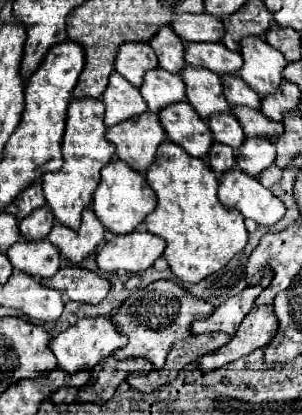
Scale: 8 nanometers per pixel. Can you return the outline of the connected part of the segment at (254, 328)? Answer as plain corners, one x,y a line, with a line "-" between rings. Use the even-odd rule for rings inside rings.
273,307
251,309
249,315
243,319
241,327
237,329
235,337
221,349
203,355
199,359
199,367
203,371
213,371
235,359
247,357
255,349
263,349
275,337
275,331
277,331
277,319

